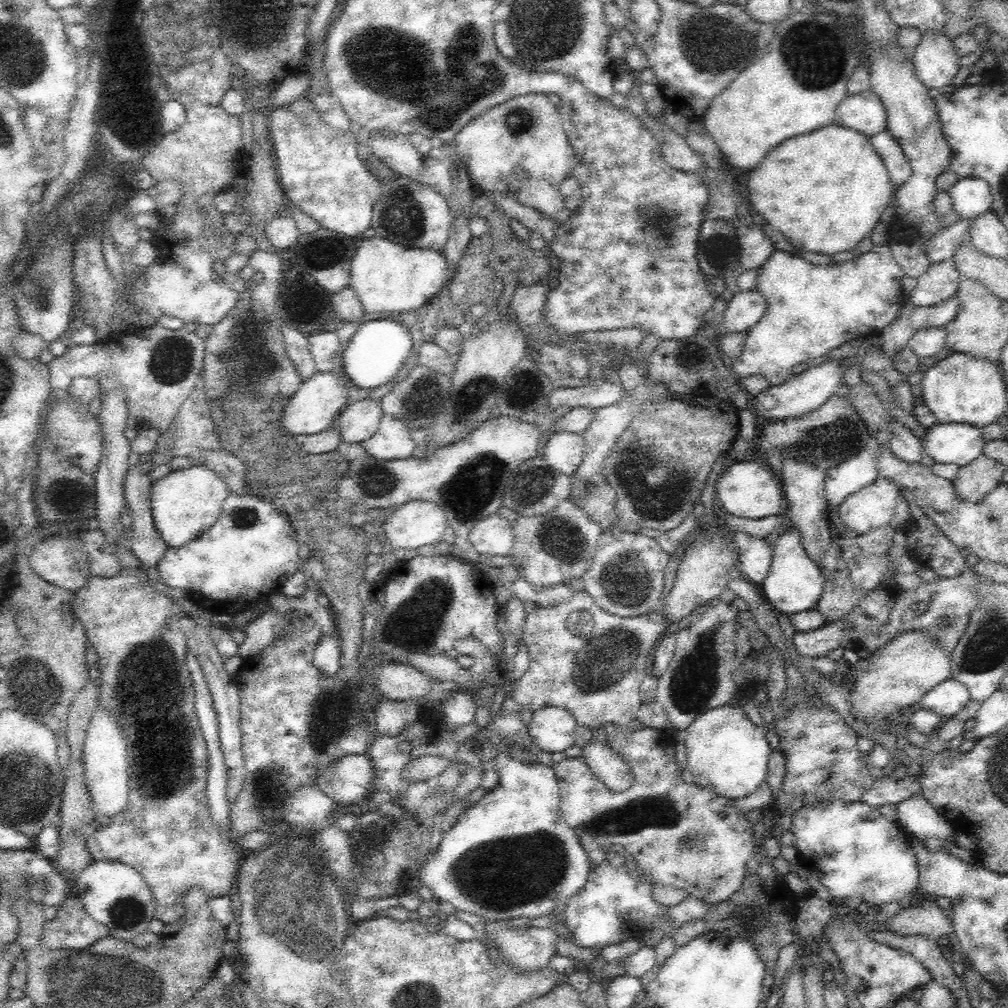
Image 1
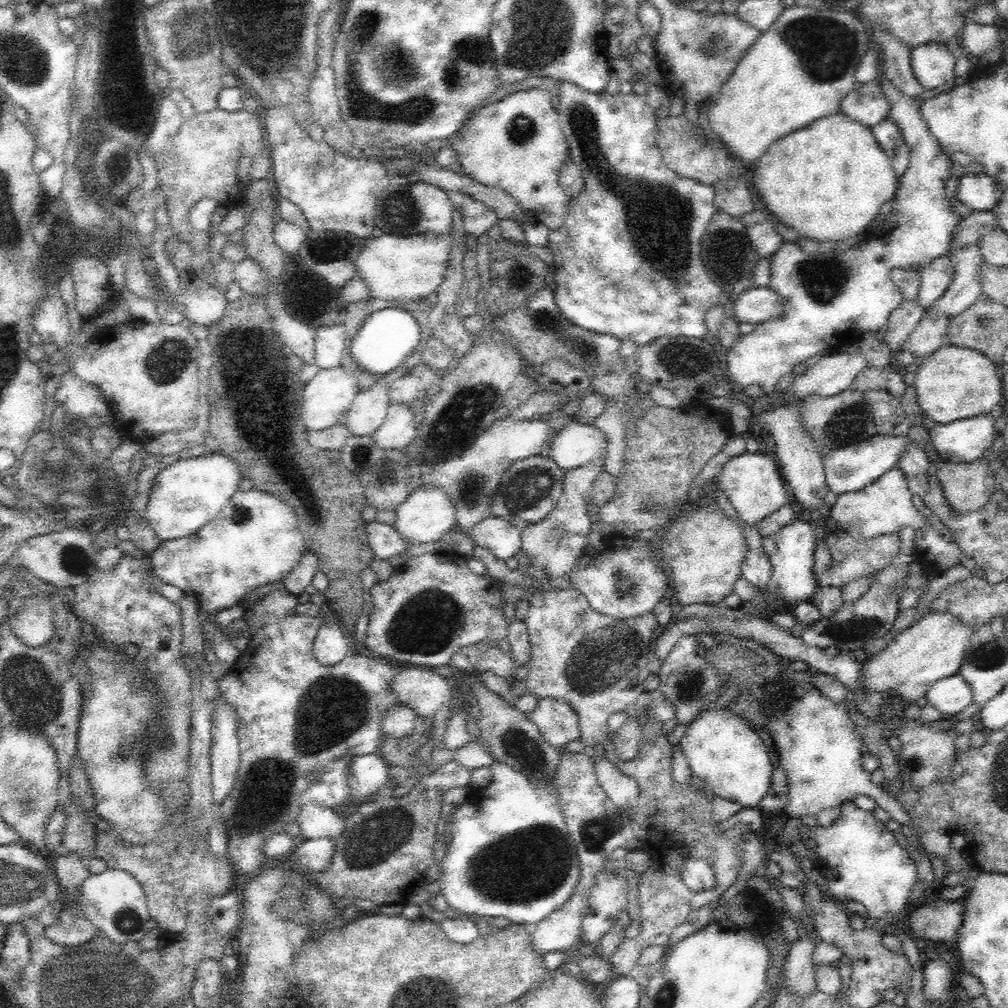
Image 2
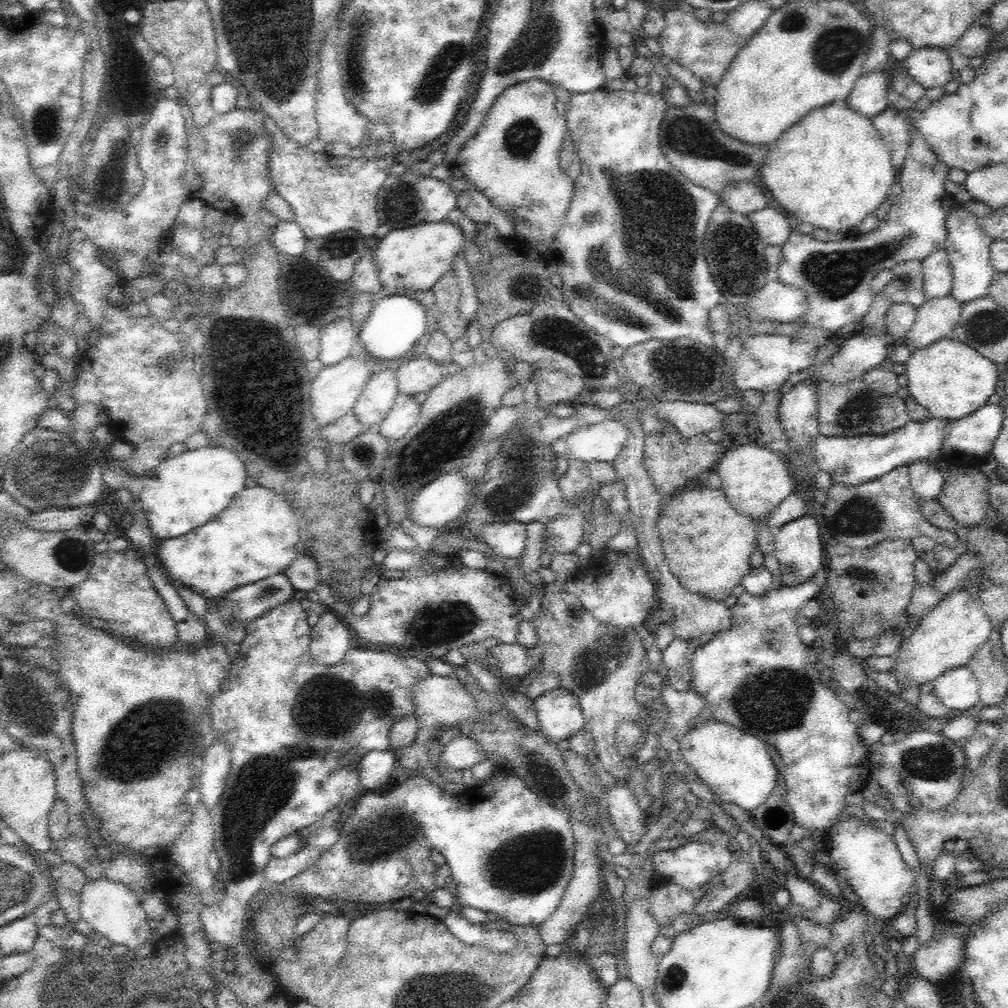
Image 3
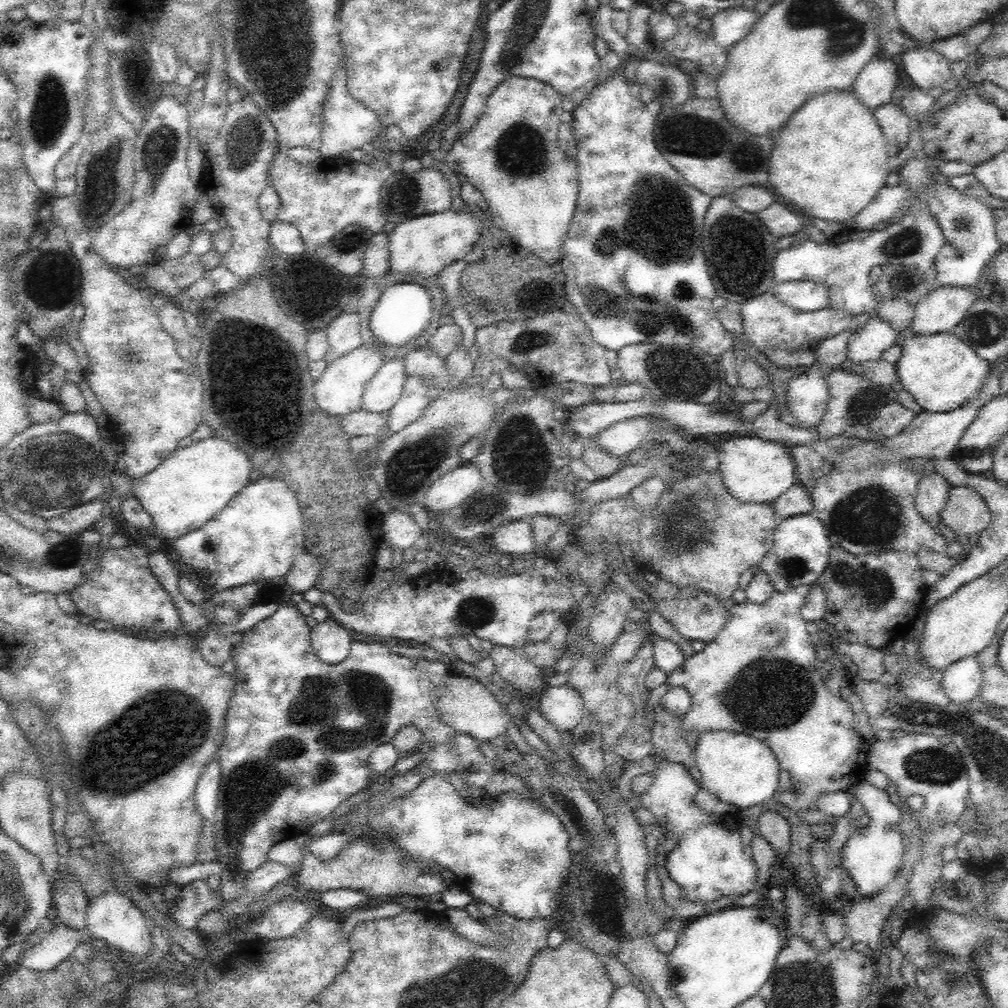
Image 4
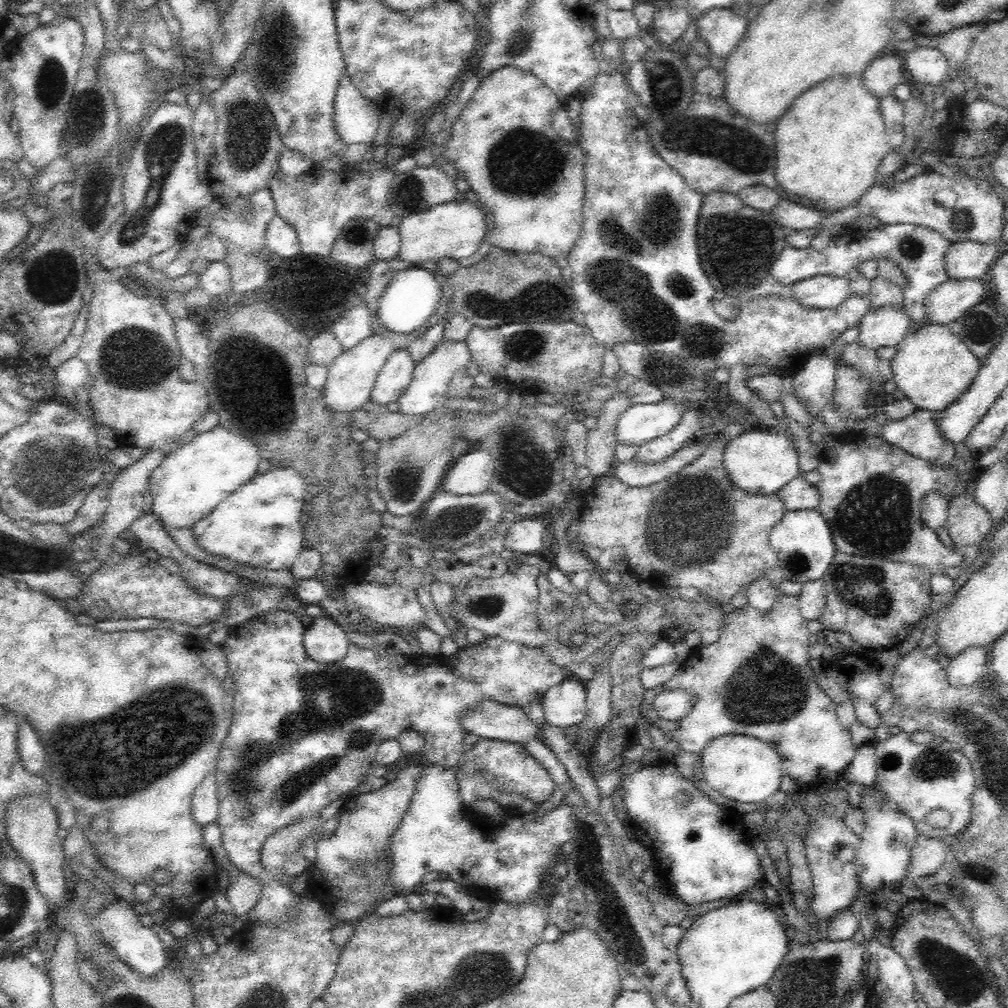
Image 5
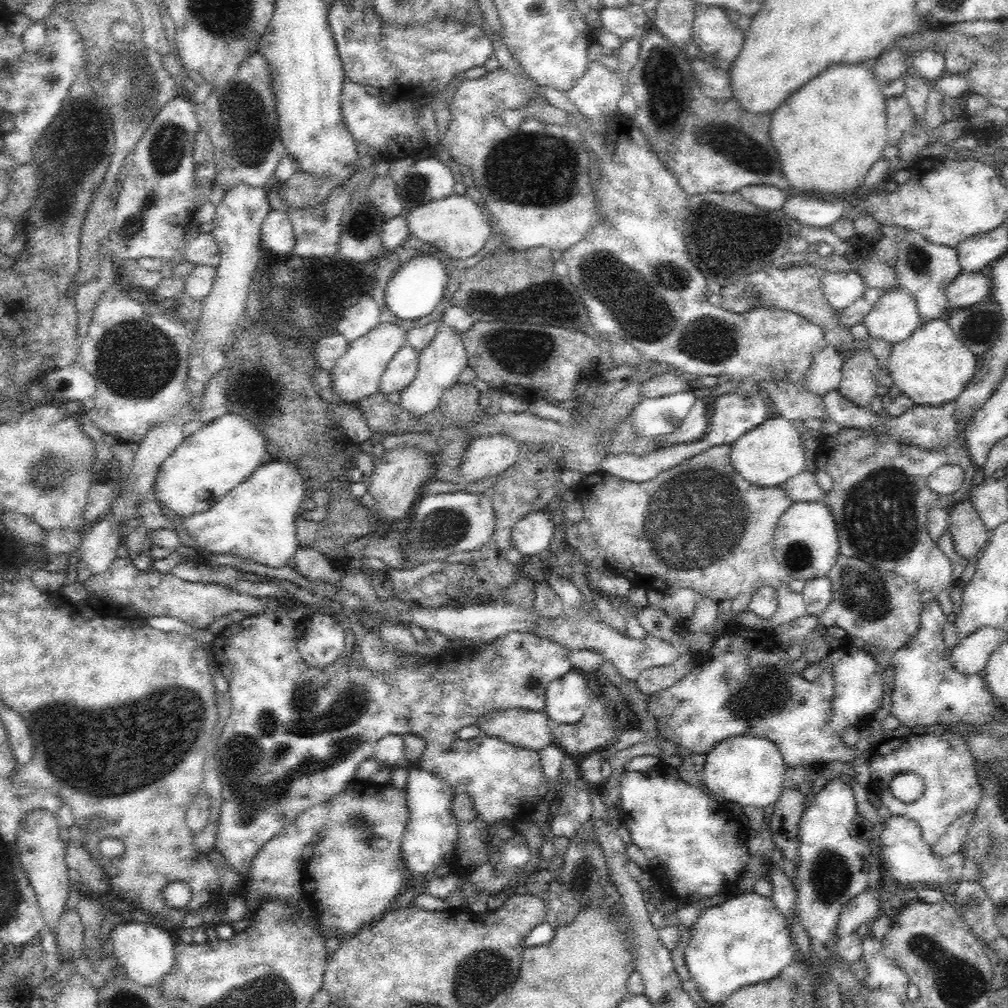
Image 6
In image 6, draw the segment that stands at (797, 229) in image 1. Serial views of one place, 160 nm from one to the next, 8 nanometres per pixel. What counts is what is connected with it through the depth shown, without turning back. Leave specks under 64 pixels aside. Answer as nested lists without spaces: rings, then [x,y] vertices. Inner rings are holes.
[[[839,64],[808,81],[772,113],[770,138],[776,147],[784,178],[792,188],[814,192],[820,199],[841,198],[864,183],[872,165],[883,156],[887,141],[886,97],[868,65]]]

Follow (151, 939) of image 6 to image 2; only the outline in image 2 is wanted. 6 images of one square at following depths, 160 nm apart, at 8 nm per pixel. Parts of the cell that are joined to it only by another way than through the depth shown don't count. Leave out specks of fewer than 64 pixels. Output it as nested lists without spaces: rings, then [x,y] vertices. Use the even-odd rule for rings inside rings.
[[[108,867],[103,872],[88,874],[82,883],[76,903],[84,918],[92,921],[103,935],[114,942],[140,941],[149,933],[148,921],[151,916],[147,898],[140,881],[129,872]]]

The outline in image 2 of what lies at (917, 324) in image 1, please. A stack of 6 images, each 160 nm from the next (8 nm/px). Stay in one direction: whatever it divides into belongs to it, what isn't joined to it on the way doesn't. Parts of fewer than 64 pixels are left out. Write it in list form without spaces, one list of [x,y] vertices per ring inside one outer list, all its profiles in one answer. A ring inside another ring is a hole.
[[[977,244],[960,248],[956,254],[951,254],[956,276],[948,286],[944,295],[934,302],[927,314],[958,316],[965,312],[983,294],[980,268],[983,257]]]

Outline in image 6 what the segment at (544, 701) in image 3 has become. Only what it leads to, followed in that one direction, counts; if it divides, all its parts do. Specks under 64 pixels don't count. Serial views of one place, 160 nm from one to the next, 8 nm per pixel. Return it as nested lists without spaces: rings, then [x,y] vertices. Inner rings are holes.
[[[572,670],[548,685],[543,712],[552,723],[571,726],[584,717],[592,697],[584,674]]]

